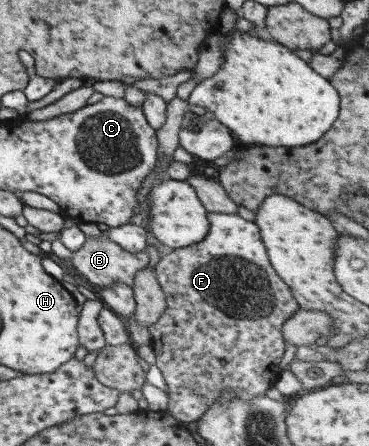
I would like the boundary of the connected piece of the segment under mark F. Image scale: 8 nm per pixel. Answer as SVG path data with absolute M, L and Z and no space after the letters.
M207 212L206 218L208 232L202 237L202 240L189 247L168 250L164 256L160 256L158 263L156 263L154 270L158 284L165 296L165 309L152 324L147 326L151 336L150 342L155 352L154 363L160 370L166 384L167 405L164 411L185 425L200 420L200 416L219 397L220 391L232 391L233 397L242 397L243 399L265 394L265 390L277 380L281 372L278 364L280 364L280 358L284 352L284 340L281 335L282 323L299 308L297 300L291 295L288 286L270 266L265 246L259 235L259 228L252 221L244 220L237 214L216 214L216 212Z

